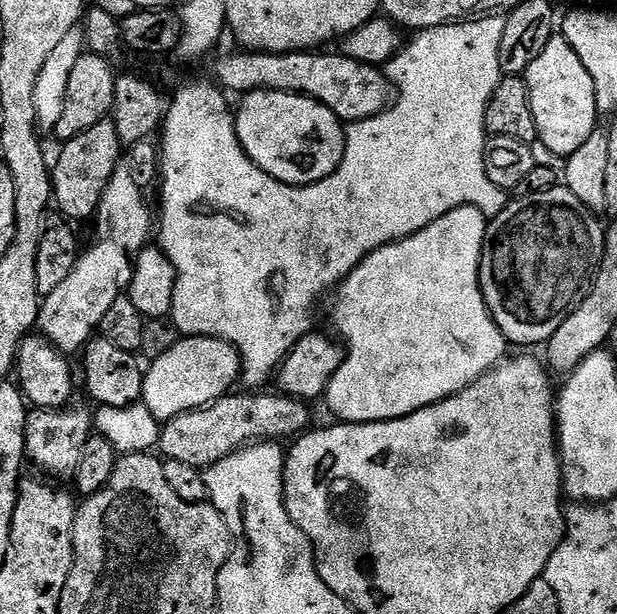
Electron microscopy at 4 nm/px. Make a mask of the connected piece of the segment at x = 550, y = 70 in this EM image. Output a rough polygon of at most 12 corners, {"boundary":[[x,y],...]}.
{"boundary":[[554,34],[523,78],[540,146],[575,153],[599,125],[579,53]]}

